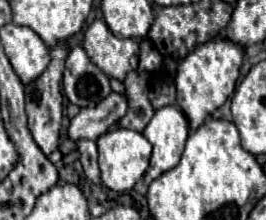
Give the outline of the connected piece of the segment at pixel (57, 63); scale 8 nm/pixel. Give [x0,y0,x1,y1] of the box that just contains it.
[24,43,66,155]

